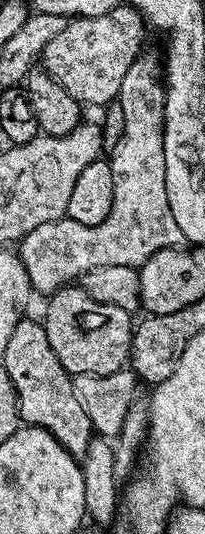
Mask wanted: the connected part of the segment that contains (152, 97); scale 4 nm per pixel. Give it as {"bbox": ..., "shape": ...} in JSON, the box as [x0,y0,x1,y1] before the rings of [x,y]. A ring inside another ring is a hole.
{"bbox":[16,53,184,293],"shape":[[[149,53],[138,56],[136,61],[124,73],[124,81],[120,84],[117,100],[124,109],[124,133],[112,152],[114,168],[114,192],[112,193],[112,213],[100,221],[100,225],[80,225],[80,221],[57,219],[48,221],[48,225],[40,225],[32,229],[16,247],[16,254],[22,260],[28,273],[28,281],[35,292],[53,293],[60,287],[71,284],[88,269],[96,269],[96,265],[128,265],[138,269],[160,249],[165,247],[182,247],[184,240],[180,233],[180,225],[176,225],[172,217],[172,208],[168,205],[168,185],[164,173],[164,105],[166,104],[166,88],[163,83],[164,67]]]}

